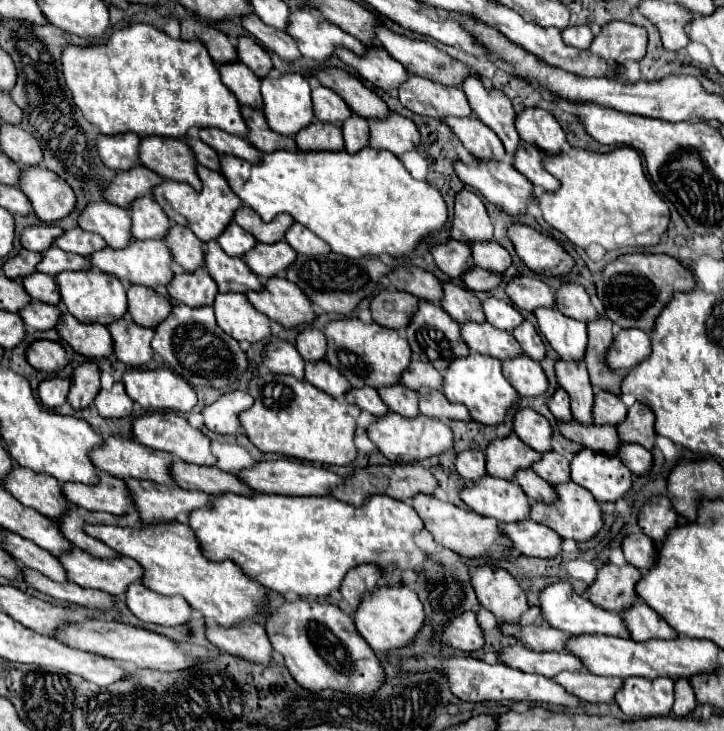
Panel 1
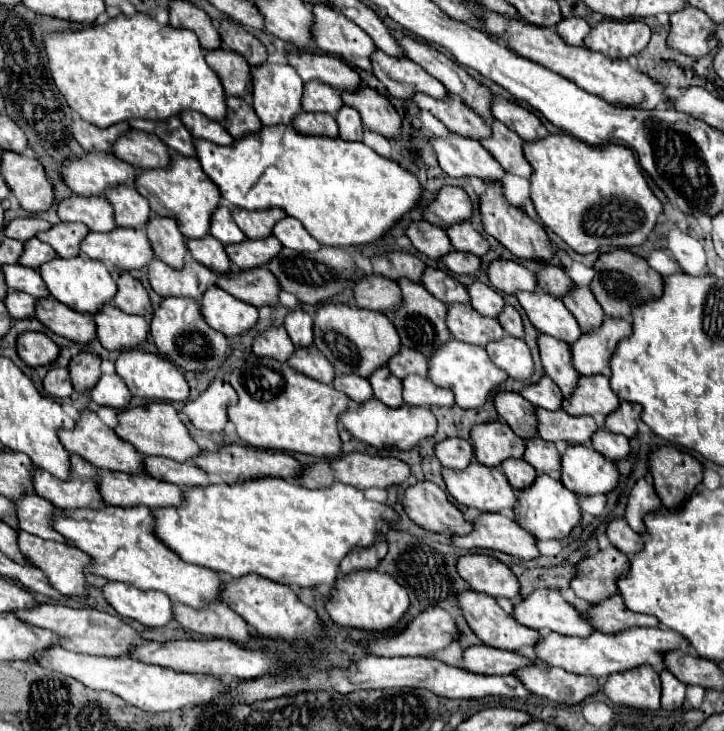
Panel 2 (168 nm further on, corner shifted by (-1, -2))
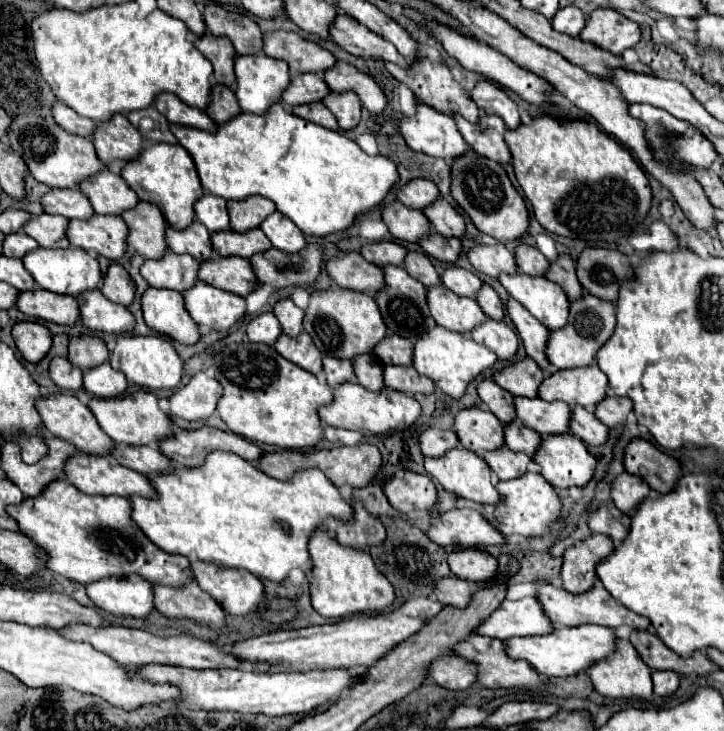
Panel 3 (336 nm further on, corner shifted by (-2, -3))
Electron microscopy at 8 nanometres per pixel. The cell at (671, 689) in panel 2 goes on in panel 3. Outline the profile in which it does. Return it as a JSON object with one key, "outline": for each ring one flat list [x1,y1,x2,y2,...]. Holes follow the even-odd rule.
{"outline":[[652,672,652,682,654,682,654,694,658,696,670,696,678,690,680,678,676,672]]}

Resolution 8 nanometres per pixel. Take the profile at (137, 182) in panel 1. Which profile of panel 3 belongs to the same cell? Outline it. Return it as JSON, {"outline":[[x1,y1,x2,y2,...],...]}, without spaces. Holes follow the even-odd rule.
{"outline":[[36,114,14,116,6,142,26,160,30,174,50,188,80,188,82,180,88,180,102,170,108,170,108,166,98,160,94,144,90,140,68,134,58,124,52,124,52,120,44,120]]}

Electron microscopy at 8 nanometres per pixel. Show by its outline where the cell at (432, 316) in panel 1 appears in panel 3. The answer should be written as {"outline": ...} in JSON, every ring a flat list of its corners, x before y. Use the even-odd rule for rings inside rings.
{"outline":[[386,266,384,276,386,276,388,286,382,292,378,292,376,302,380,306,384,322,388,326,388,334,398,334,398,336,410,338,414,342,414,340,418,340,418,336,424,336,430,328,436,326,434,318,430,316,426,288,418,280,414,280,404,268,398,268,398,266]]}

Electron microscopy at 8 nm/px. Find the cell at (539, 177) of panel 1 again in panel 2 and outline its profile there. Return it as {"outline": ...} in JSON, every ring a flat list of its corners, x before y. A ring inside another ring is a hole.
{"outline":[[499,121,491,123,491,137,479,139,479,143,497,159,497,163,511,175,527,177,531,175,531,167,523,157,523,141,517,133,509,131]]}

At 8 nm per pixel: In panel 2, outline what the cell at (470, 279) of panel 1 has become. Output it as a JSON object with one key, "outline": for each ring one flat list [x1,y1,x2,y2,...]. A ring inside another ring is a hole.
{"outline":[[449,251,445,257,441,257,441,261,445,263,445,267,453,273,459,275,473,275,479,269,479,257,477,255,469,255,463,251]]}

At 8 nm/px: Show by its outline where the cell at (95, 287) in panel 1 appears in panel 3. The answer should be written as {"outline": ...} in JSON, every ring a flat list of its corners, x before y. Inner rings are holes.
{"outline":[[36,248,22,262,24,262,26,270,34,276,34,280,40,288,50,290,50,292,58,292,58,294,66,294,66,296,78,296,82,292,96,290,102,280,102,270,100,270,98,260,84,250]]}

